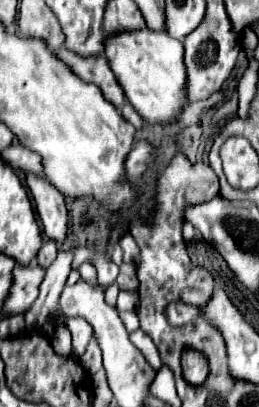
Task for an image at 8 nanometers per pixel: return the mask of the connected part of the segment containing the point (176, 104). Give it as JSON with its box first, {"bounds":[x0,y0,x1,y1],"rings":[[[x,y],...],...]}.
{"bounds":[104,28,188,124],"rings":[[[144,28],[106,38],[104,54],[126,92],[128,102],[148,124],[172,122],[188,106],[188,74],[184,66],[184,44],[180,40],[174,40],[168,34],[152,34]]]}

